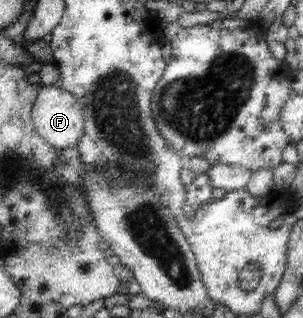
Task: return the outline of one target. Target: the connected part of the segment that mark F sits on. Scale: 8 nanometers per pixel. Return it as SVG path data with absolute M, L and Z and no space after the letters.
M39 86L36 100L32 107L32 122L36 132L55 149L78 148L84 132L83 106L72 93L53 86Z

